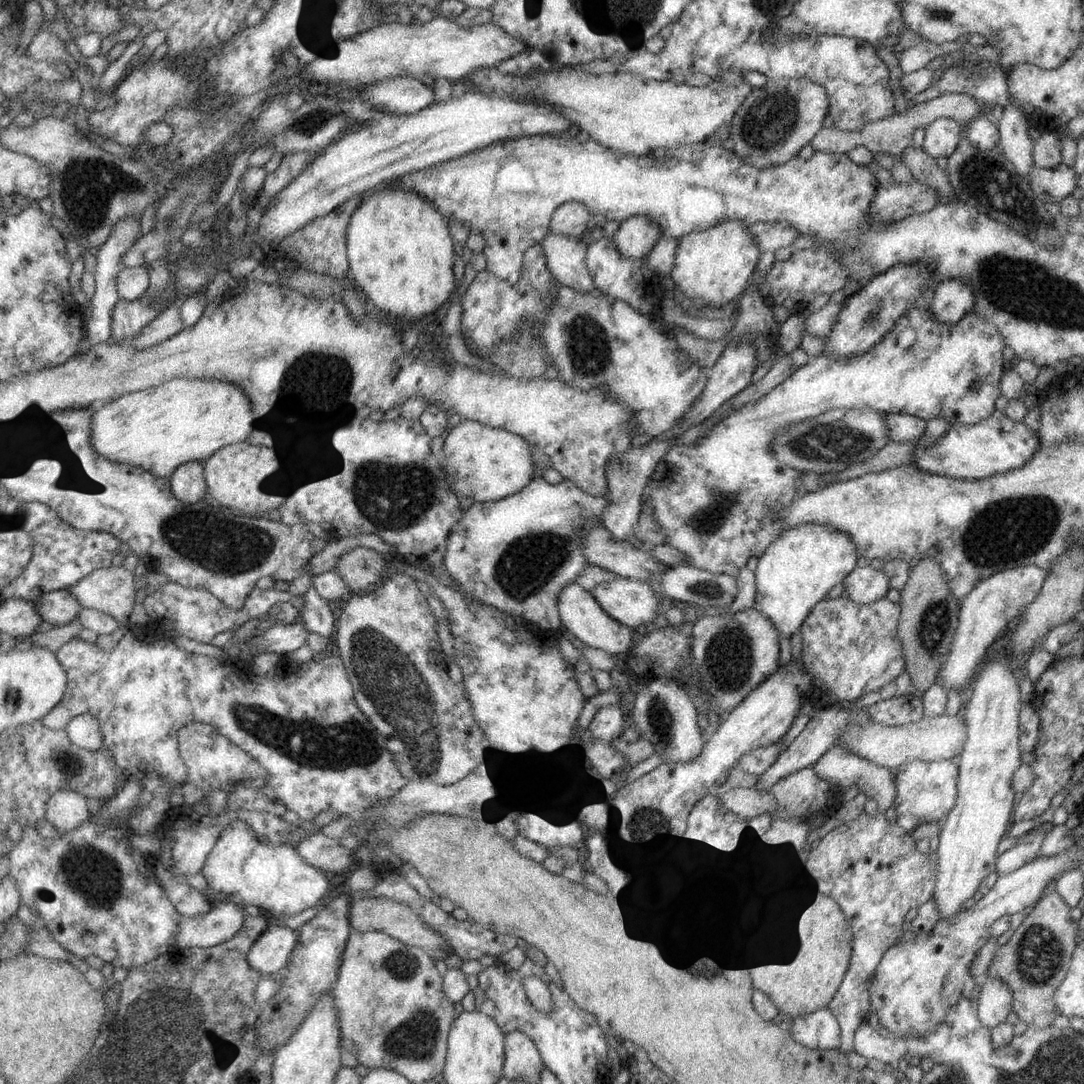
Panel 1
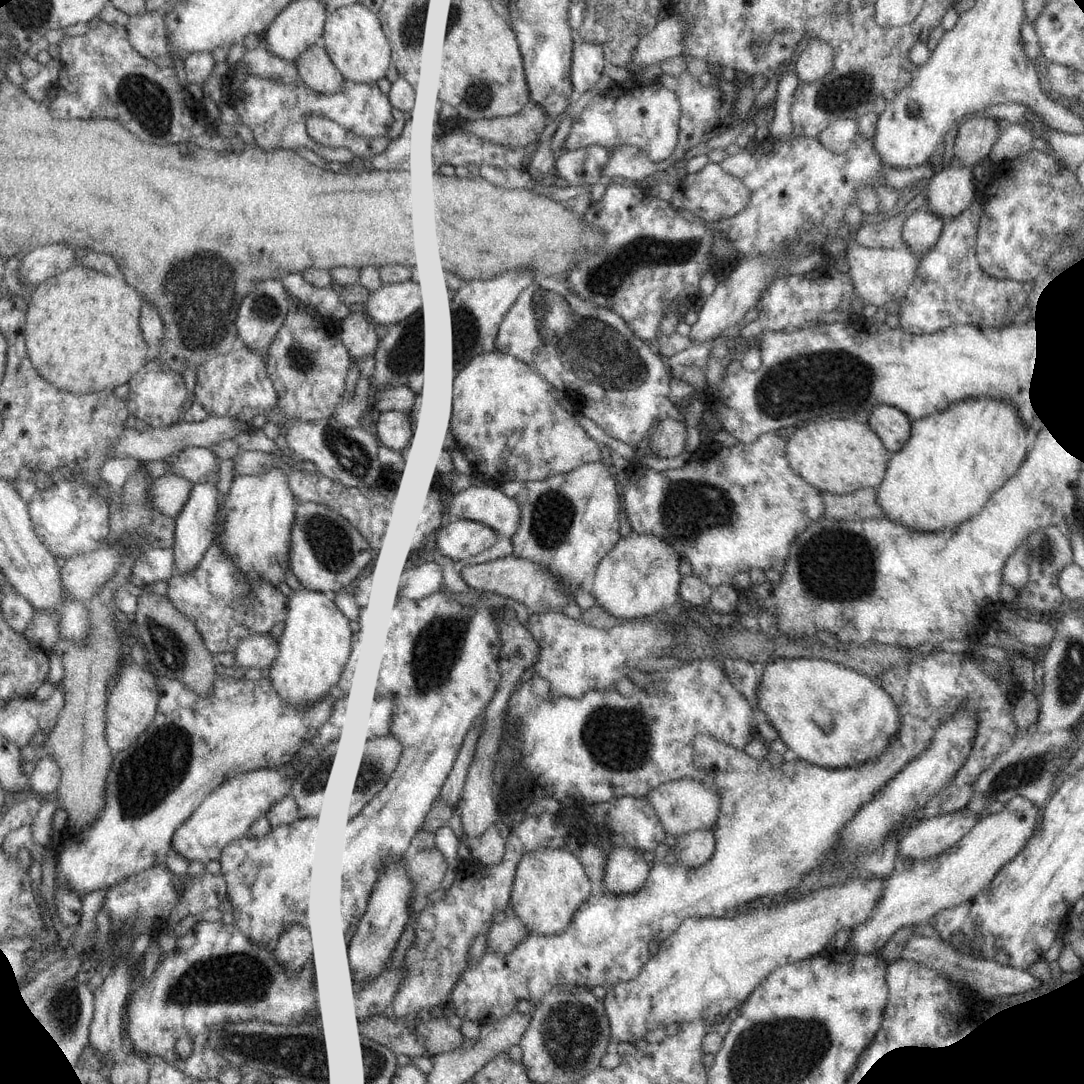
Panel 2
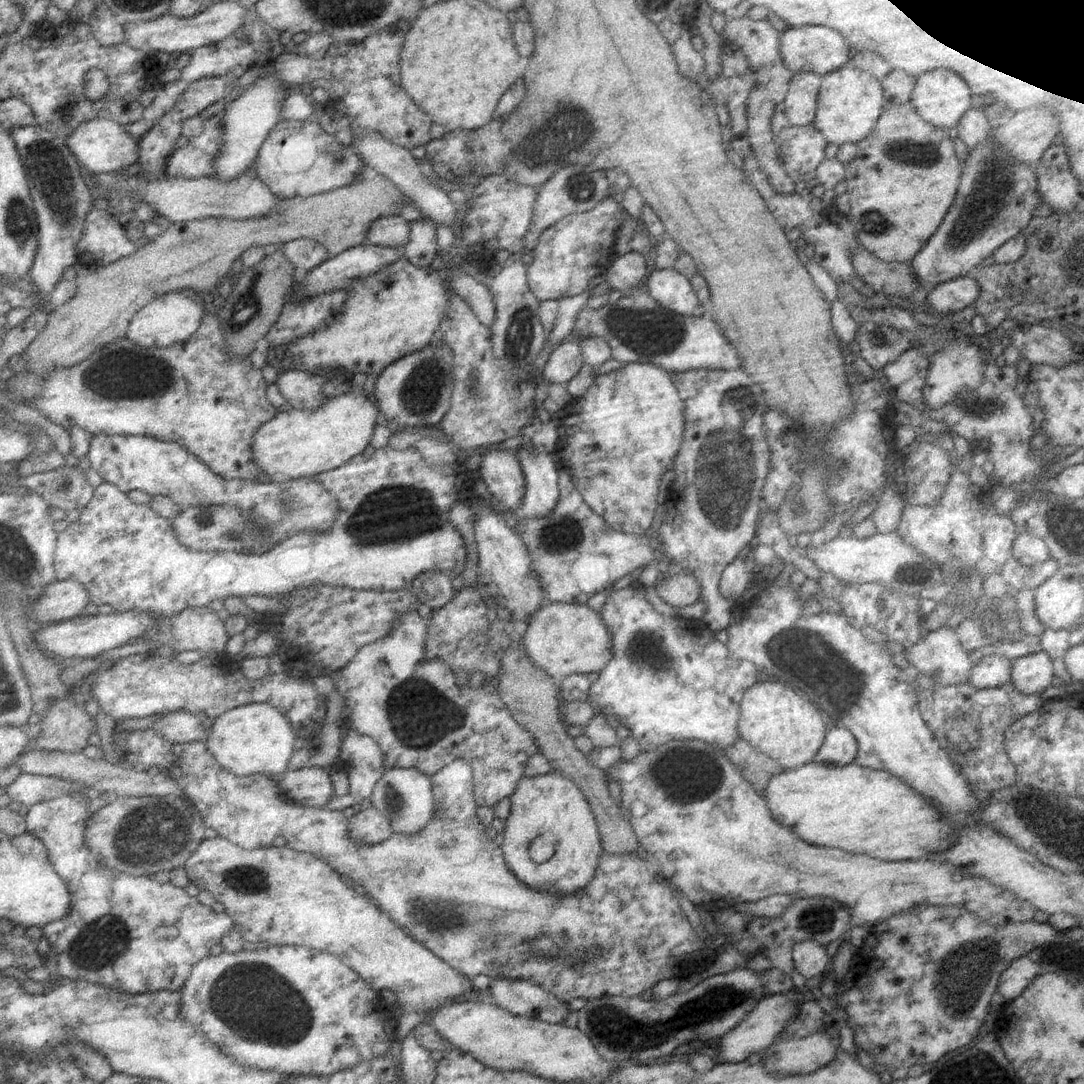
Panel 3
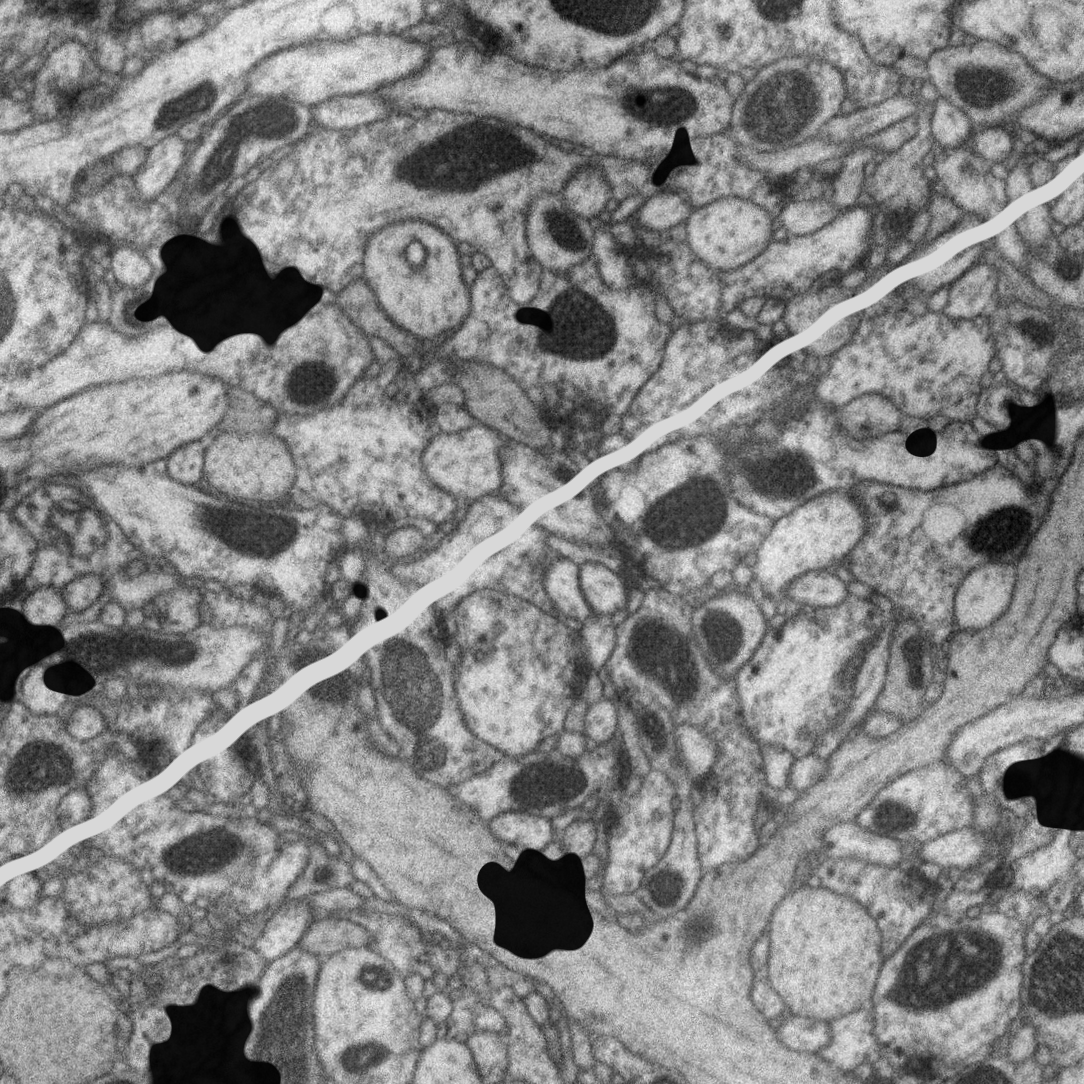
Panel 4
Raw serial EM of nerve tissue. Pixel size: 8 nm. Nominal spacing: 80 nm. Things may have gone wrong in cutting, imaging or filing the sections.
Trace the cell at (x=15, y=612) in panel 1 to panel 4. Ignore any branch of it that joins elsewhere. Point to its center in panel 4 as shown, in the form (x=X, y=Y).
(x=45, y=609)

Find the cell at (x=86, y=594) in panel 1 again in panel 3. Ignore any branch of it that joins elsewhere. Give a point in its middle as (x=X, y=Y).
(x=938, y=654)

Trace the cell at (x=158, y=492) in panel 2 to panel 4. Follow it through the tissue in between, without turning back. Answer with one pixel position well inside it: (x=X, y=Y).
(x=805, y=772)

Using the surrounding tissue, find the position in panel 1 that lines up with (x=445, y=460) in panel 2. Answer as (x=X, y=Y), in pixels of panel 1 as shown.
(x=602, y=683)

